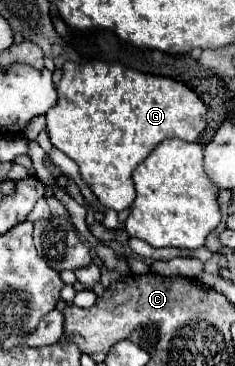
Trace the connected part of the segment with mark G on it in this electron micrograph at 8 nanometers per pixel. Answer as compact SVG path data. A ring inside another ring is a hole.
M100 60L86 64L66 62L62 80L56 88L60 100L46 112L48 138L58 150L62 150L70 160L78 164L84 184L94 192L98 202L116 212L130 208L130 204L134 202L136 194L132 170L156 148L156 144L160 144L164 138L174 136L186 142L196 142L206 128L206 106L194 90L172 78L140 72L122 64L108 64Z

